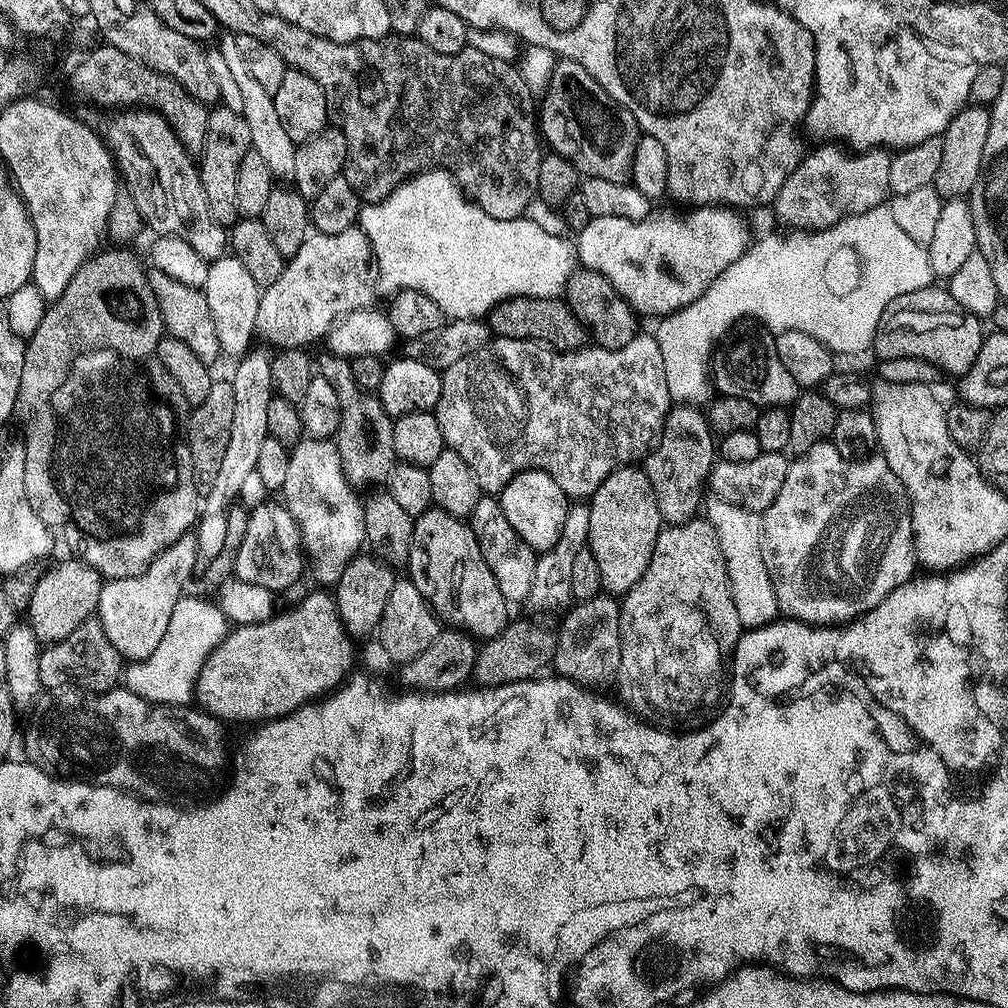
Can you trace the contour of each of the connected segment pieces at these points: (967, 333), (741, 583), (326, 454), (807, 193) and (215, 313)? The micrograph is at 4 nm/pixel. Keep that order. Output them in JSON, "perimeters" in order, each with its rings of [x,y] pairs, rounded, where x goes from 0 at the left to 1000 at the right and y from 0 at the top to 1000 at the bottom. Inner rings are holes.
{"perimeters":[[[[922,284],[915,288],[907,288],[903,292],[895,292],[887,296],[879,304],[875,315],[871,319],[869,334],[865,337],[864,348],[869,349],[870,358],[883,355],[915,355],[932,365],[934,370],[940,369],[945,375],[957,373],[966,363],[966,355],[970,355],[970,347],[974,347],[978,326],[975,325],[973,314],[956,310],[950,300],[940,291],[939,285]]],[[[706,492],[700,500],[700,514],[704,522],[708,522],[708,530],[712,530],[712,542],[716,542],[716,554],[720,554],[722,580],[728,593],[728,605],[732,605],[734,623],[755,623],[767,618],[774,602],[764,577],[764,569],[760,565],[760,558],[756,558],[754,512],[736,502],[728,502],[716,494]]],[[[303,435],[298,437],[297,439],[287,447],[286,457],[288,458],[288,462],[284,469],[284,482],[280,486],[280,499],[282,503],[285,504],[286,509],[292,514],[292,518],[298,527],[298,539],[304,549],[304,560],[308,564],[308,571],[310,567],[310,571],[313,575],[326,575],[326,577],[335,576],[339,573],[339,567],[347,562],[347,558],[352,555],[353,552],[358,551],[359,545],[363,540],[361,530],[361,501],[358,493],[353,493],[356,492],[354,485],[350,484],[349,479],[343,474],[343,470],[339,466],[339,454],[335,454],[335,446],[328,436],[311,437],[309,435]]],[[[824,141],[810,145],[806,152],[795,158],[792,166],[776,181],[776,188],[772,188],[768,199],[770,214],[782,228],[795,230],[814,230],[816,226],[827,224],[841,214],[849,214],[860,206],[872,206],[882,197],[883,161],[885,155],[877,149],[853,149],[846,153],[836,146]]],[[[223,252],[209,259],[200,287],[204,300],[208,304],[208,315],[212,315],[212,327],[216,331],[218,348],[223,354],[237,355],[251,344],[256,319],[256,300],[259,285],[248,276],[248,268],[240,264],[234,254]]]]}

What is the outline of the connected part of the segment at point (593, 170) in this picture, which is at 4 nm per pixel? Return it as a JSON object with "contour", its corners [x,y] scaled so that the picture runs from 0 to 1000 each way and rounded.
{"contour":[[[553,59],[540,93],[534,127],[543,146],[545,143],[551,154],[567,160],[580,176],[624,182],[631,146],[637,134],[629,113],[617,106],[581,65],[568,60]]]}

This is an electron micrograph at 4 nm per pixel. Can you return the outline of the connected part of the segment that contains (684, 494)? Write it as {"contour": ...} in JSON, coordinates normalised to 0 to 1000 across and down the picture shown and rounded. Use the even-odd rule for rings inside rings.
{"contour":[[[690,403],[668,404],[659,420],[658,431],[637,460],[645,474],[645,482],[649,482],[649,494],[653,498],[655,515],[660,521],[680,520],[682,516],[691,515],[693,508],[690,507],[693,504],[695,507],[700,481],[711,456],[712,440],[701,412]]]}

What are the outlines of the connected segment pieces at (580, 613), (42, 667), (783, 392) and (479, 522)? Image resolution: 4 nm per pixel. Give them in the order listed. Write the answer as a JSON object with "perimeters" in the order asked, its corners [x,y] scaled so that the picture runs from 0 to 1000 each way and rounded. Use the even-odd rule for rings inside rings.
{"perimeters":[[[[596,589],[570,596],[559,608],[560,616],[552,627],[552,648],[547,658],[551,670],[560,671],[584,685],[599,685],[602,679],[603,682],[610,680],[617,653],[615,600],[612,592]]],[[[95,613],[81,617],[77,625],[65,629],[65,633],[58,638],[47,640],[38,653],[40,681],[44,685],[70,681],[87,688],[107,687],[120,678],[124,663],[124,656],[117,649],[117,645],[113,645],[113,637],[105,633],[105,625],[101,625],[99,616]]],[[[746,319],[735,329],[725,330],[722,342],[718,350],[707,352],[704,362],[704,372],[708,385],[713,392],[731,393],[732,395],[744,395],[744,399],[753,401],[759,405],[782,405],[792,396],[796,386],[788,374],[780,368],[780,363],[772,355],[770,335],[753,320]]],[[[478,490],[474,494],[474,502],[470,502],[466,519],[470,526],[470,534],[474,534],[474,546],[478,546],[478,554],[482,554],[482,562],[486,562],[486,569],[490,569],[490,573],[494,576],[494,585],[498,585],[498,593],[502,593],[505,600],[519,600],[526,589],[526,580],[530,577],[530,562],[534,550],[521,538],[518,530],[510,526],[510,522],[503,516],[495,495],[491,491]]]]}

